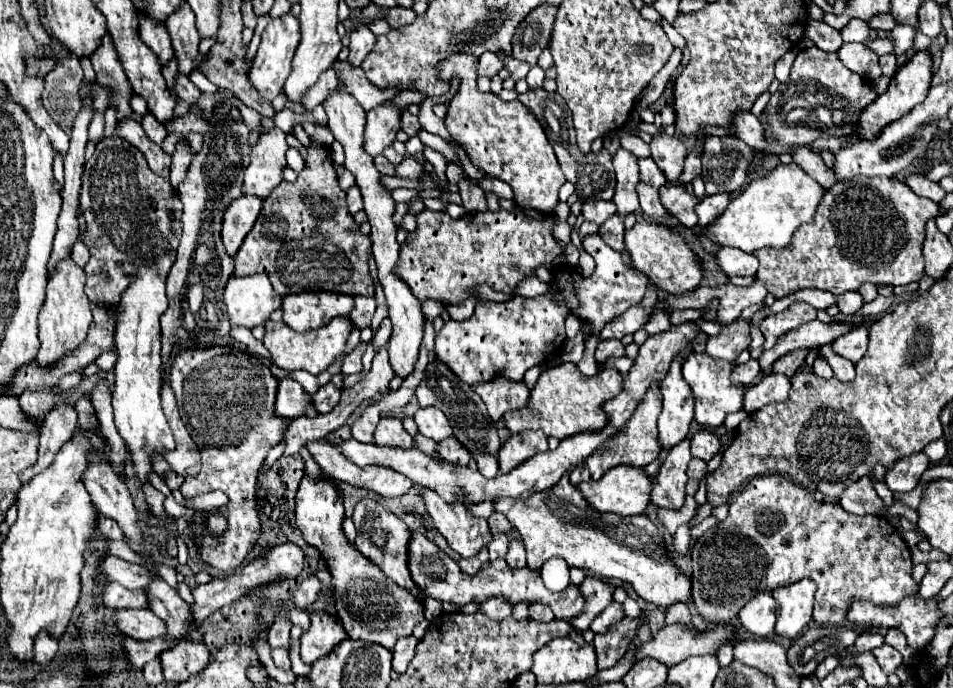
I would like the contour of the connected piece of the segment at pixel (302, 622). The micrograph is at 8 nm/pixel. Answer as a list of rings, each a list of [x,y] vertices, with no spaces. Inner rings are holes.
[[[290,608],[290,610],[286,610],[286,618],[288,618],[294,626],[300,626],[304,632],[310,628],[310,616],[308,616],[308,612],[304,612],[304,610]]]

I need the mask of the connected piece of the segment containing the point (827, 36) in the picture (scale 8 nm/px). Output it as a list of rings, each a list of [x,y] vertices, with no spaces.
[[[812,20],[808,24],[806,36],[808,36],[808,40],[812,40],[824,52],[836,52],[840,48],[840,44],[842,44],[840,30],[832,30],[832,26],[828,26],[826,22]]]

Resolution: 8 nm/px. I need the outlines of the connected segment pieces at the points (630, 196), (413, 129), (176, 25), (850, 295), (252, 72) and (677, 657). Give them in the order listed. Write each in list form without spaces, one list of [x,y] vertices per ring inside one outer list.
[[[618,150],[614,154],[614,172],[616,172],[616,194],[612,198],[612,202],[616,204],[616,216],[620,216],[622,220],[640,210],[638,204],[638,192],[636,186],[640,182],[638,178],[638,158],[626,150]]]
[[[408,110],[402,114],[402,130],[408,134],[408,136],[416,136],[416,132],[420,130],[420,122],[414,114],[410,114]]]
[[[182,2],[182,6],[174,14],[170,14],[170,18],[166,18],[166,28],[172,36],[180,74],[188,76],[204,60],[204,56],[198,54],[200,36],[196,30],[196,18],[186,2]]]
[[[850,290],[846,294],[840,294],[838,300],[836,300],[836,304],[838,304],[840,312],[854,314],[854,312],[858,312],[864,306],[864,298],[862,298],[862,294],[858,290]]]
[[[290,12],[284,14],[282,18],[270,20],[270,24],[266,26],[264,34],[262,34],[262,42],[260,48],[254,56],[254,60],[250,62],[248,68],[248,82],[254,86],[254,90],[258,90],[258,94],[262,94],[262,98],[266,98],[268,102],[272,102],[280,92],[282,92],[282,84],[286,80],[286,76],[290,74],[290,62],[292,56],[296,52],[296,46],[300,42],[300,26],[298,26],[298,18],[294,18]]]
[[[680,624],[662,628],[650,642],[646,642],[636,658],[652,656],[668,666],[674,666],[688,656],[704,656],[716,654],[720,642],[730,640],[732,626],[716,626],[714,630],[704,630],[700,634],[692,634],[684,630]]]

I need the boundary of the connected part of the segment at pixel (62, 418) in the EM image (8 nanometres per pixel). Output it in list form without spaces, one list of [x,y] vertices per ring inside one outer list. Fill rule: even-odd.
[[[54,408],[44,424],[42,424],[42,434],[40,434],[40,448],[38,448],[38,462],[24,470],[22,476],[22,484],[26,484],[34,474],[38,474],[40,470],[44,470],[54,454],[62,448],[62,444],[72,436],[74,428],[78,426],[78,416],[74,408]]]

